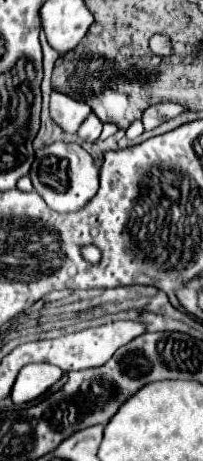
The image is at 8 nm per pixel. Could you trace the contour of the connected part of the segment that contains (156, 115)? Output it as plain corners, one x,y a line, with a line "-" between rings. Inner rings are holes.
158,103
158,105
152,105
144,111
144,117
142,117
142,123
144,123
144,129
150,131
154,127
158,127
160,123
164,121
170,121
178,115
184,113
184,107
182,105
176,105
176,103

